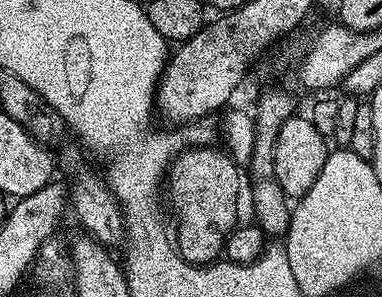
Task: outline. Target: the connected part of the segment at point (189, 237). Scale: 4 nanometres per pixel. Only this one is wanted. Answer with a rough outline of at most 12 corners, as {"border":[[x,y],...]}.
{"border":[[187,147],[171,163],[173,244],[191,265],[223,257],[240,224],[231,154]]}

